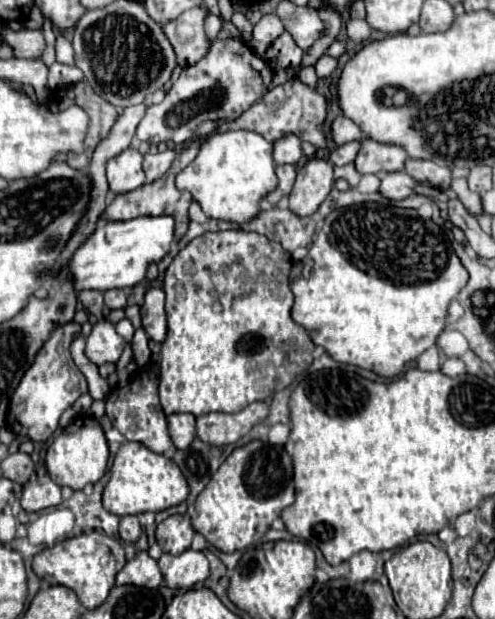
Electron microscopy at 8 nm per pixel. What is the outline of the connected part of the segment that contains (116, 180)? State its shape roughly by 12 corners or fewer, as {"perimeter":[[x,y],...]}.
{"perimeter":[[124,149],[108,161],[108,183],[116,193],[144,185],[142,153]]}

